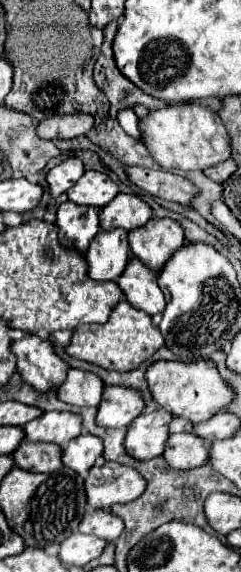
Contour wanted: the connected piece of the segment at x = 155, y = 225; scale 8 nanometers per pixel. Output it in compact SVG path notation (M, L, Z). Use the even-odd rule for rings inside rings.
M151 217L145 227L129 231L131 253L141 259L147 267L159 271L165 261L185 243L185 233L181 225L173 219Z

